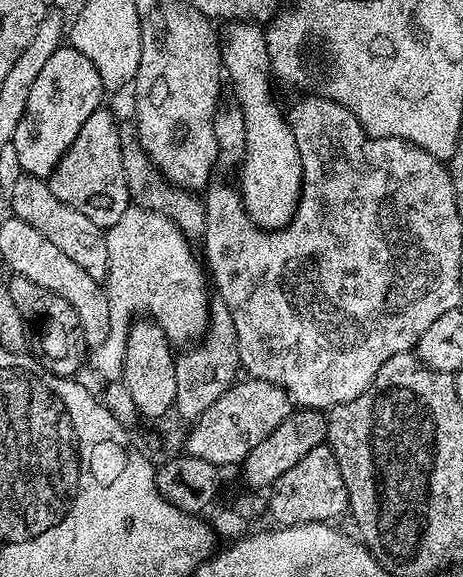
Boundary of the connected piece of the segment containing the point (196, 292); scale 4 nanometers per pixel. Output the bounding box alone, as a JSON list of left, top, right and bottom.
[89,204,213,380]

